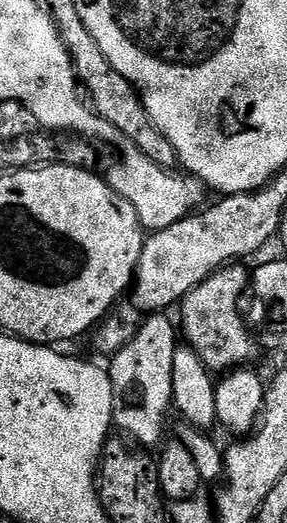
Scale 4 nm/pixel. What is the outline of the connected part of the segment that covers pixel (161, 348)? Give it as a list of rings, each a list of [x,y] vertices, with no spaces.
[[[154,313],[142,324],[137,324],[134,335],[109,360],[108,370],[112,381],[114,394],[114,421],[123,436],[129,437],[139,448],[157,448],[163,442],[162,434],[166,431],[166,414],[171,414],[174,394],[172,393],[172,357],[180,345],[180,335],[176,330],[176,323],[170,320],[166,313]]]

